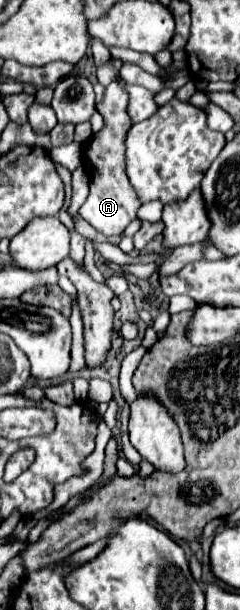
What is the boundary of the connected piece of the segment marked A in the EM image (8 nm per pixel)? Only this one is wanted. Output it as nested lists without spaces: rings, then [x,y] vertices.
[[[113,81],[105,89],[105,101],[97,105],[97,111],[105,119],[105,127],[99,133],[91,135],[91,139],[83,145],[83,165],[89,171],[91,193],[83,203],[83,207],[79,209],[79,215],[105,237],[121,235],[125,227],[137,217],[137,209],[141,205],[137,201],[137,193],[133,193],[133,187],[125,177],[125,143],[123,141],[125,141],[125,133],[131,127],[129,115],[127,115],[127,99],[129,99],[127,93],[117,81]]]

